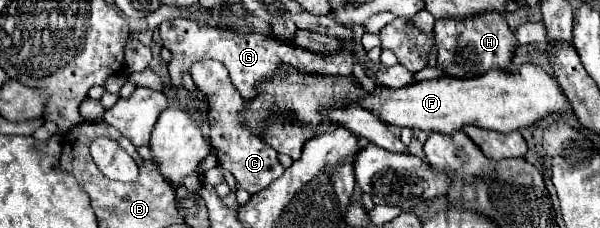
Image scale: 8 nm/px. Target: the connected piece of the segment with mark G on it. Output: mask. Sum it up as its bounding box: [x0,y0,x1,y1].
[159,18,353,100]

